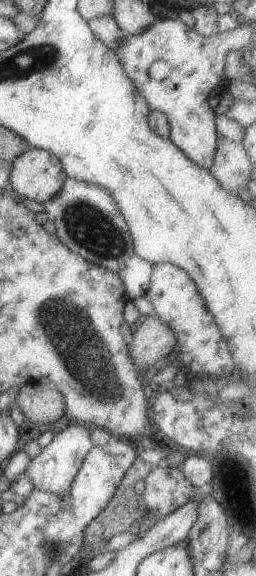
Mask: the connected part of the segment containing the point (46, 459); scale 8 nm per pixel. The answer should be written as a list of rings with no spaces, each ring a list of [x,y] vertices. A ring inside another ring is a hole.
[[[76,422],[71,424],[67,430],[54,436],[52,442],[47,447],[42,448],[38,456],[31,459],[27,470],[24,470],[25,474],[29,476],[28,483],[33,489],[39,488],[39,490],[51,492],[51,494],[61,496],[61,498],[69,497],[67,490],[71,488],[74,476],[77,476],[85,457],[95,446],[91,439],[91,433],[85,426],[80,426]]]

